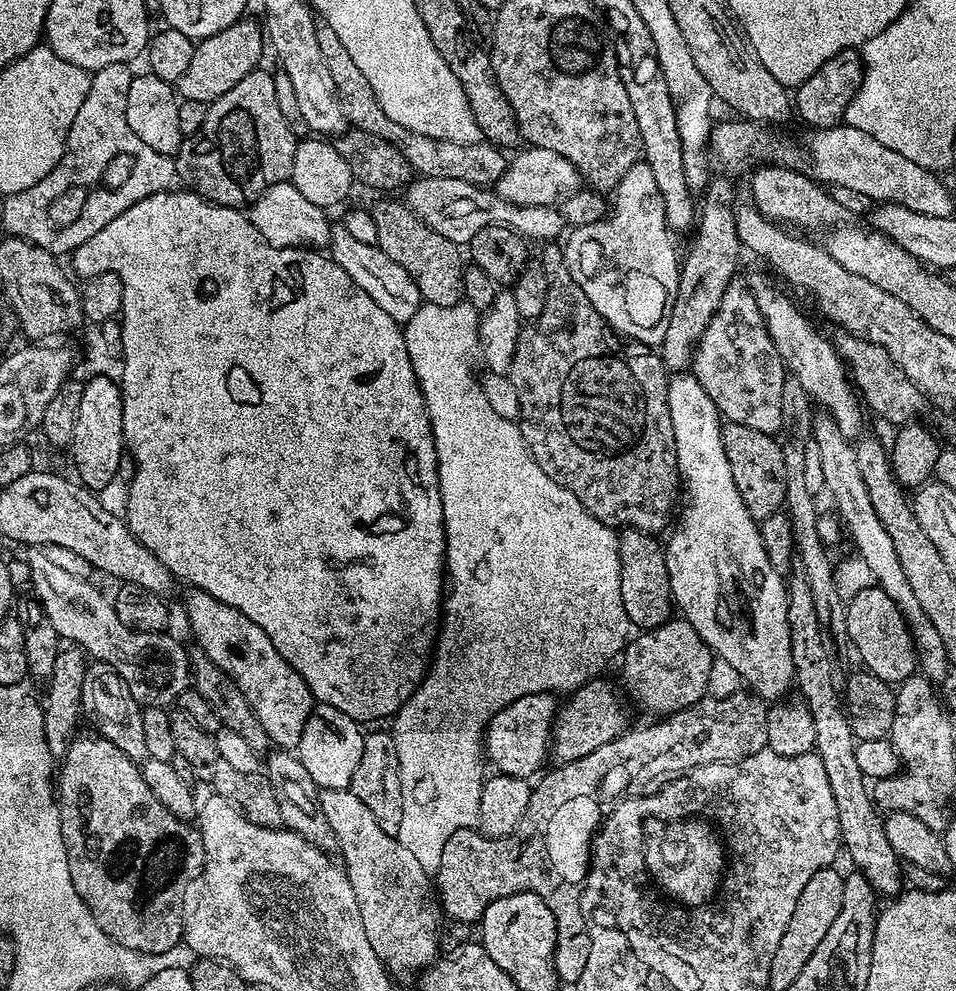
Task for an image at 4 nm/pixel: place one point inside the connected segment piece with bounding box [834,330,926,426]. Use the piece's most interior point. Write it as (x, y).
(882, 384)

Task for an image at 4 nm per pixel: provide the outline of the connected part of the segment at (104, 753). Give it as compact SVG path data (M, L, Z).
M95 730L82 732L72 737L58 764L62 842L66 846L74 890L78 890L98 926L102 926L114 942L146 956L158 956L181 943L184 934L186 886L204 869L199 827L170 814L170 810L154 798L150 786L146 786L146 778L140 773L141 765L126 758L114 742Z

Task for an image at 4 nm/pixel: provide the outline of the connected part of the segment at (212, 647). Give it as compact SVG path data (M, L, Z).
M192 588L189 593L184 604L196 635L195 647L208 656L218 670L226 670L226 674L238 682L238 690L246 694L246 702L250 702L250 710L258 714L258 722L262 722L269 741L277 749L294 750L302 738L302 726L306 726L306 718L310 718L314 707L312 692L304 679L274 650L274 642L266 638L262 626L254 626L246 614L234 610L234 606L226 606L226 602L218 602L200 588Z

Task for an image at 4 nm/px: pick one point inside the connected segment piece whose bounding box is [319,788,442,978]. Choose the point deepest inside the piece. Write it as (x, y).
(402, 919)

